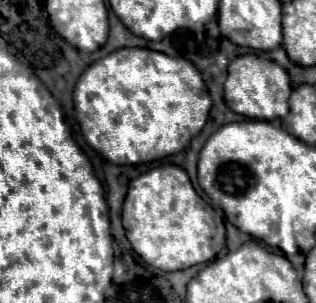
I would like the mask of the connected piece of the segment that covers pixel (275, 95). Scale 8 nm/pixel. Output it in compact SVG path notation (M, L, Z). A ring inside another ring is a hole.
M254 53L240 55L228 65L228 79L224 83L224 99L226 105L244 117L250 119L284 119L288 115L288 97L290 97L290 77L288 73L274 61L262 59Z

